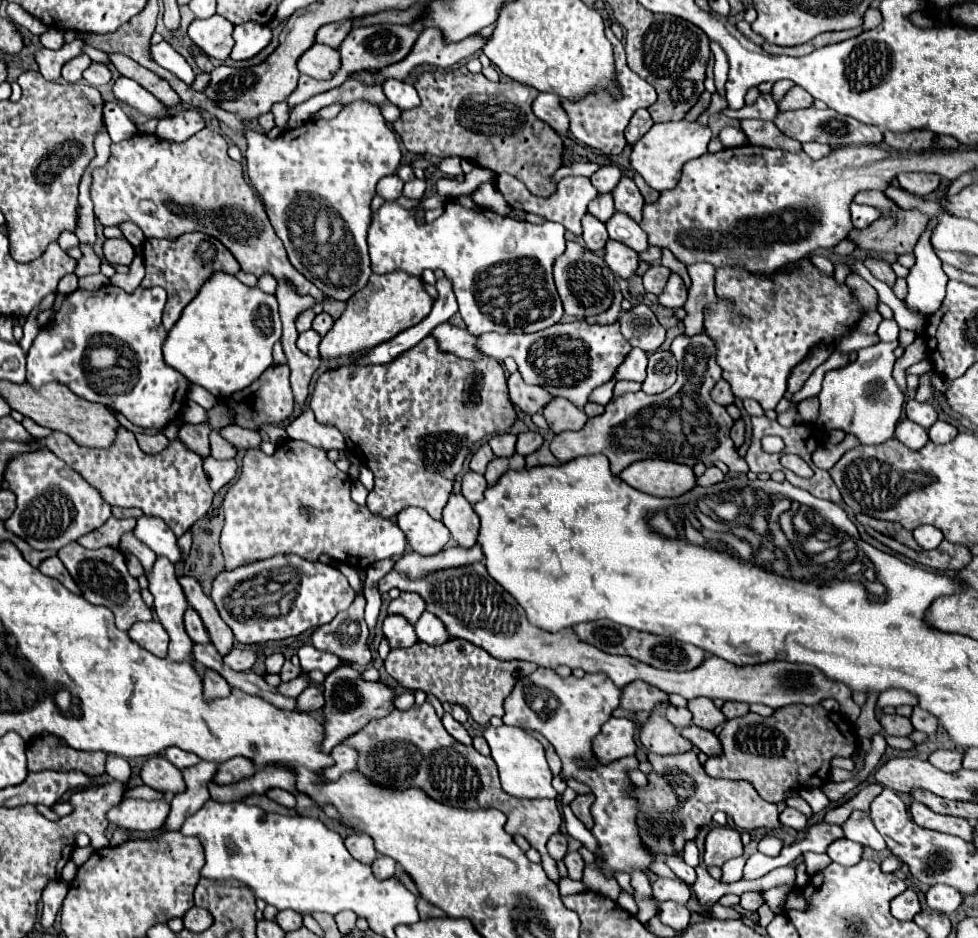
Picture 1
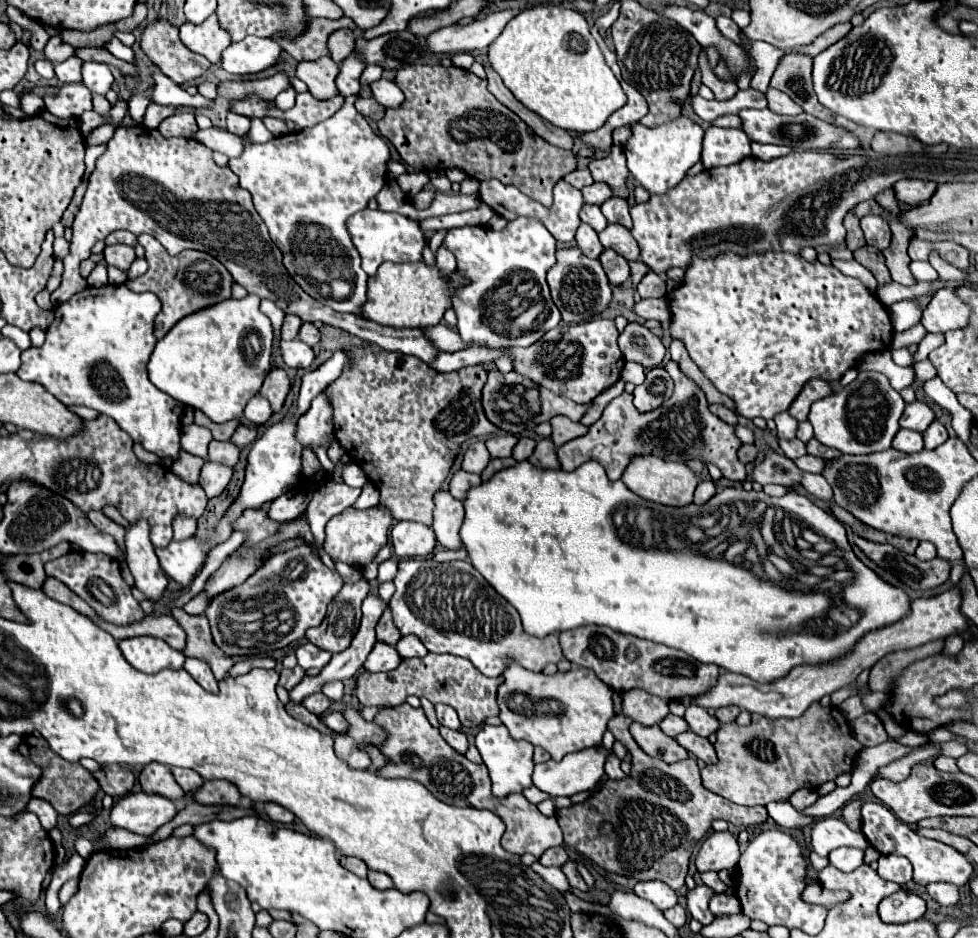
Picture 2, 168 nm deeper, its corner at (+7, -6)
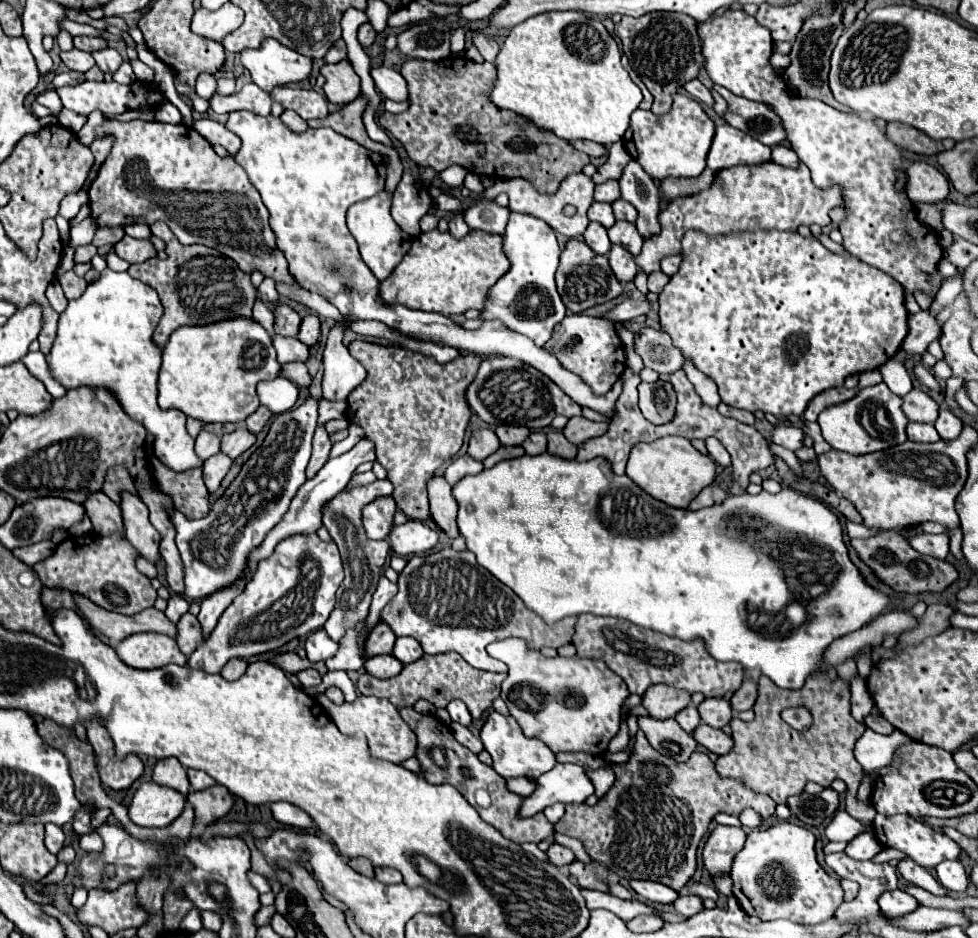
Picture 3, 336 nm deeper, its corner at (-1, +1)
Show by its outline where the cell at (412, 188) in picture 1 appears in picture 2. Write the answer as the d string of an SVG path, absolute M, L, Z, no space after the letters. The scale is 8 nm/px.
M408 171L406 175L398 177L398 185L402 187L402 191L406 191L406 195L414 197L420 189L428 185L428 175L424 171Z

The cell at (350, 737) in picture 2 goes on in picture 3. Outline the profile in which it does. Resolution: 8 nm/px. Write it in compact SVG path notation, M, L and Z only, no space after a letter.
M324 694L318 696L320 704L326 708L326 712L330 714L330 718L334 720L334 724L338 726L340 732L352 736L352 734L366 734L368 744L370 744L370 754L374 758L382 758L388 760L392 764L402 764L404 760L416 756L416 734L408 728L408 724L402 720L398 708L382 698L372 698L372 696L358 696L352 704L344 702L340 706L336 706L332 700L328 700Z

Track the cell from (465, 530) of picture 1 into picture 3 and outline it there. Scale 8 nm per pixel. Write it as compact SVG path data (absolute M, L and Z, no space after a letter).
M432 476L428 480L428 500L430 500L430 516L434 522L450 536L458 538L458 526L456 526L456 512L458 504L452 496L452 486L444 480L444 476Z

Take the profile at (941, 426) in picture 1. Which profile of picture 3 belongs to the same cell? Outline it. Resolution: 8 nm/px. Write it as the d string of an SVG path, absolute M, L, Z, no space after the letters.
M940 410L940 416L934 422L934 428L942 436L942 440L954 440L962 432L962 420L956 414L952 414L950 410Z

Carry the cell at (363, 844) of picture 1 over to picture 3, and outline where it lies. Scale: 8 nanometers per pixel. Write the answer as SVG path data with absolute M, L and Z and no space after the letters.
M352 858L352 860L348 860L348 864L350 864L358 874L368 876L368 878L374 878L374 866L372 866L370 860L366 860L366 858Z

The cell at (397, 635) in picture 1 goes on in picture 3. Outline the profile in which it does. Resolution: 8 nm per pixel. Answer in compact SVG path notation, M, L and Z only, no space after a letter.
M384 654L384 656L374 656L374 658L366 660L364 668L370 676L386 680L386 678L398 676L400 670L402 670L402 664L392 654Z

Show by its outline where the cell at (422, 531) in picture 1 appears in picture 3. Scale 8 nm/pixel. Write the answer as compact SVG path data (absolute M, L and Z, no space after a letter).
M418 520L394 526L390 532L392 552L398 556L414 556L432 550L438 544L438 532Z

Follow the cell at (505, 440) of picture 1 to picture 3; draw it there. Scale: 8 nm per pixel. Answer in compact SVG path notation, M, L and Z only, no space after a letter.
M496 426L494 432L504 446L520 446L530 434L530 430L524 426Z

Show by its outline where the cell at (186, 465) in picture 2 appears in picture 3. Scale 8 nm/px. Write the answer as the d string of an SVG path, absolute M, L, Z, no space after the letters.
M156 456L150 458L150 466L158 486L172 498L174 508L180 510L186 518L196 520L204 518L210 510L210 492L202 480L202 468L186 470L186 472L172 472L160 464Z

